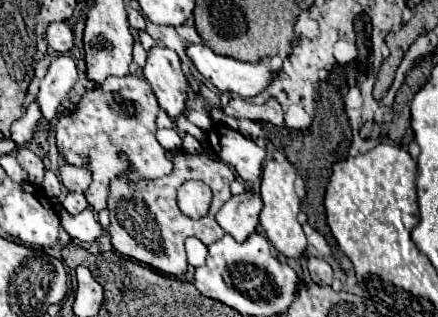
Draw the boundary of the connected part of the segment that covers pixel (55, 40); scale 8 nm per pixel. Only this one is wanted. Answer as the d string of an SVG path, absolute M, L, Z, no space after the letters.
M64 21L50 23L50 25L48 25L46 41L48 41L48 45L50 45L54 51L60 51L60 53L70 51L72 45L74 45L72 31L70 31L70 27L68 27Z

